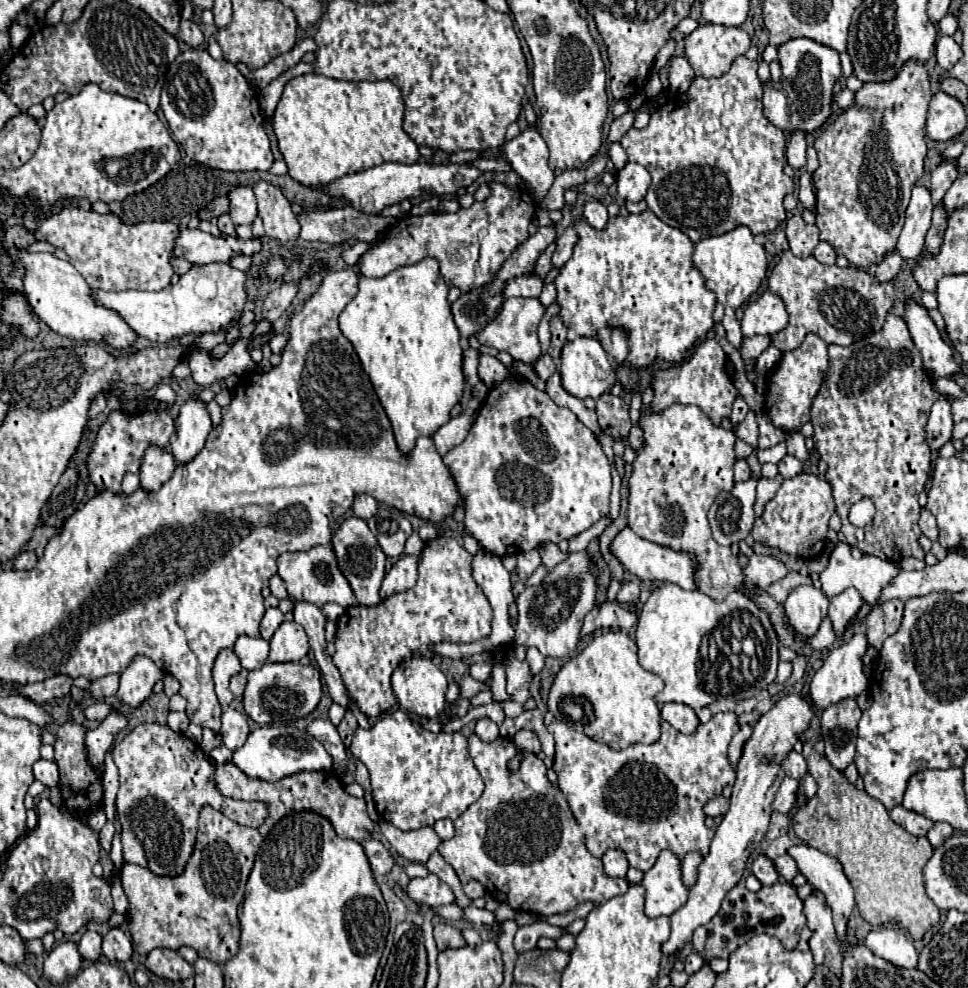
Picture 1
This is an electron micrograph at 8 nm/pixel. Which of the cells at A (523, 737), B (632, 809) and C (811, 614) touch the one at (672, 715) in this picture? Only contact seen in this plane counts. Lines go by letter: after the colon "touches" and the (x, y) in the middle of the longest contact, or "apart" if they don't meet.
A: apart
B: touches (679, 730)
C: apart

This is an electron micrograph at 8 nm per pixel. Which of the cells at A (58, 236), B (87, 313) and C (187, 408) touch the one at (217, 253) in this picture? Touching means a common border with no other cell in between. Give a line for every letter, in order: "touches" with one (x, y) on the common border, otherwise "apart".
A: touches (174, 243)
B: apart
C: apart

